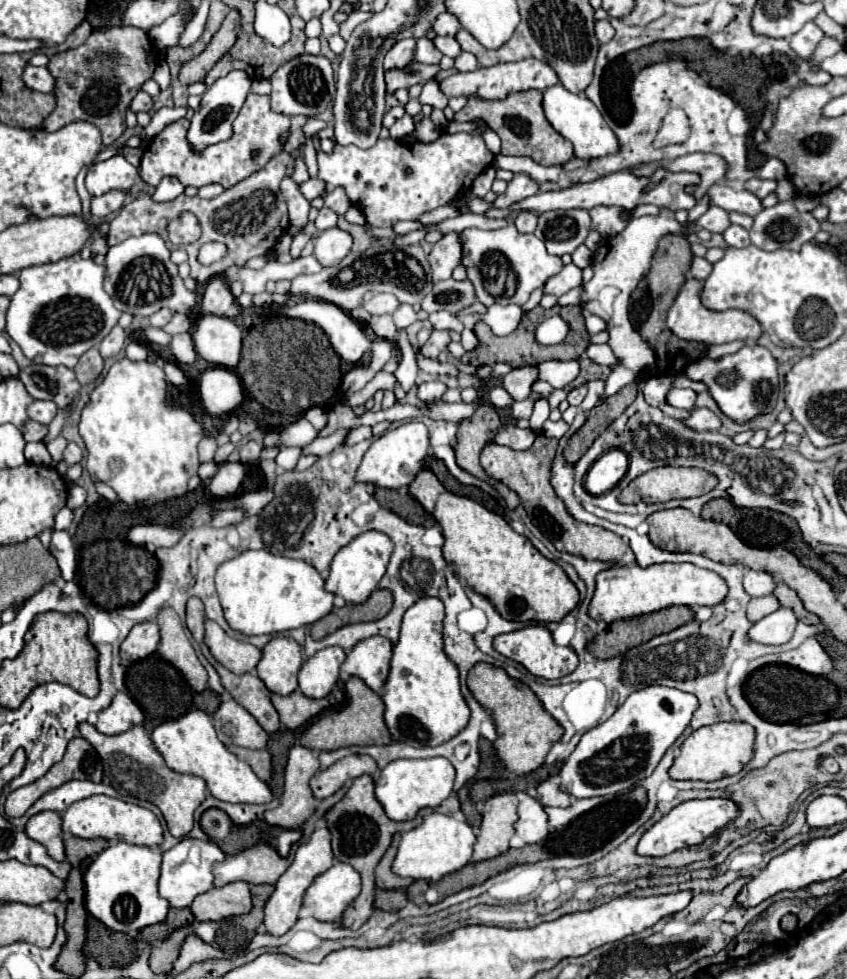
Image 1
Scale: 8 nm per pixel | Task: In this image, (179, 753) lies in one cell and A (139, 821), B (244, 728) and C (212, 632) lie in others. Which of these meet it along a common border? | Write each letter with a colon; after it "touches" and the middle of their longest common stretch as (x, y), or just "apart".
A: apart
B: touches (216, 733)
C: apart

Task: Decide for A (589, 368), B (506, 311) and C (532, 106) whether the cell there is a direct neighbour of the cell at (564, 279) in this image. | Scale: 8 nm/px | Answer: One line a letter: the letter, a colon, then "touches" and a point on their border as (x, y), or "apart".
A: apart
B: apart
C: apart

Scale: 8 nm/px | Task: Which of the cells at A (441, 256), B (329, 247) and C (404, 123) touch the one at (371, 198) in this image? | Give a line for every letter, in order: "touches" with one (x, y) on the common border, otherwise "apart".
A: apart
B: apart
C: touches (395, 138)

